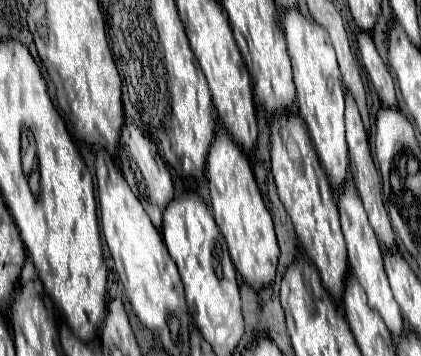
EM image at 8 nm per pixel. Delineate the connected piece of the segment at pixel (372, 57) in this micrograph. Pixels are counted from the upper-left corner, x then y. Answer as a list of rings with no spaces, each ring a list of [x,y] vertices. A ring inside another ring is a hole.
[[[361,32],[357,36],[357,44],[359,44],[359,54],[361,54],[361,62],[369,74],[369,80],[373,82],[381,102],[385,106],[397,106],[397,98],[395,98],[395,84],[391,78],[391,72],[387,70],[385,62],[381,60],[371,34]]]

